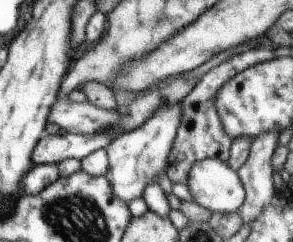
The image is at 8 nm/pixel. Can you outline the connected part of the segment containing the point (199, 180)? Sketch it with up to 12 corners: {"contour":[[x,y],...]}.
{"contour":[[217,157],[195,161],[185,184],[210,212],[245,198],[237,170]]}

